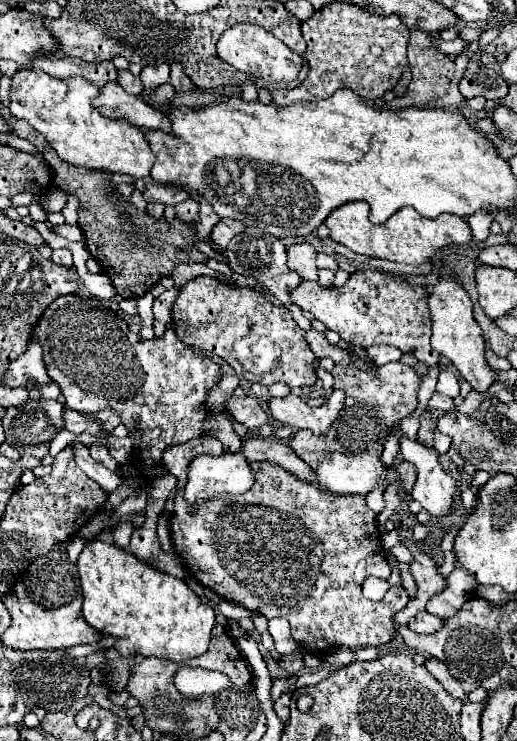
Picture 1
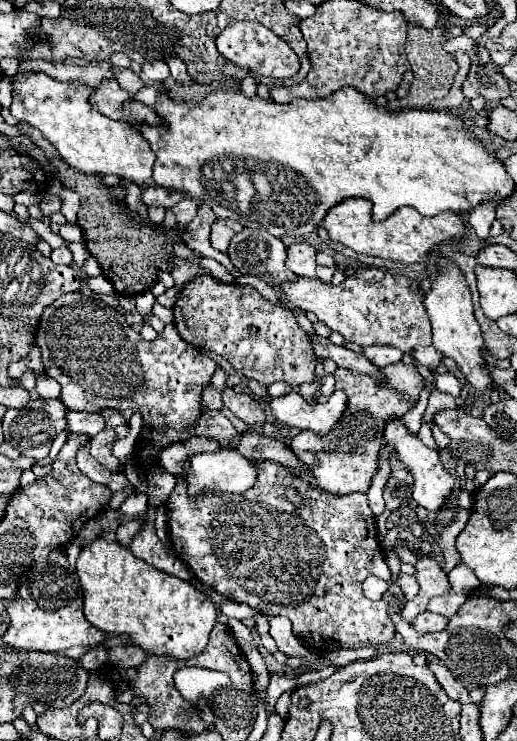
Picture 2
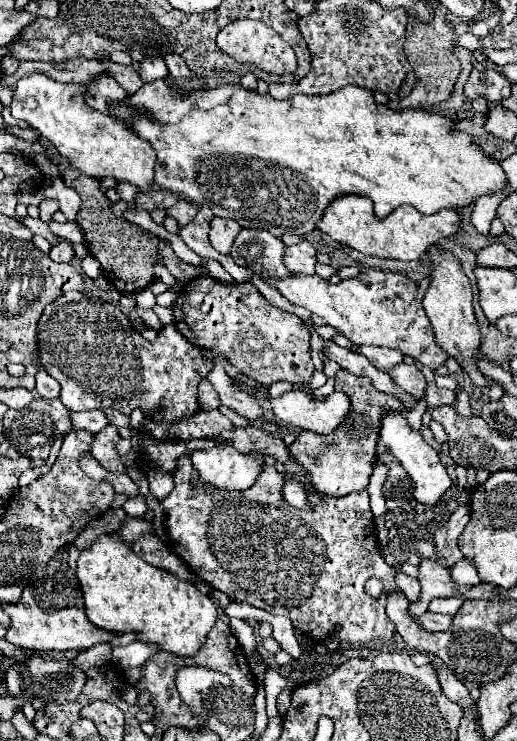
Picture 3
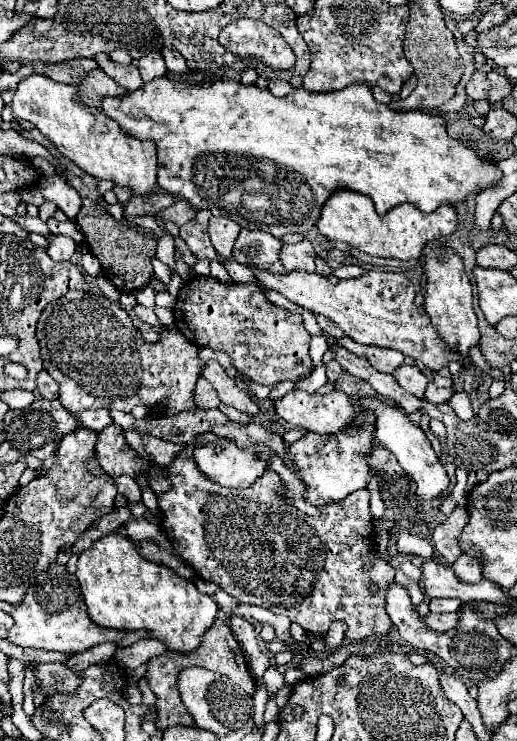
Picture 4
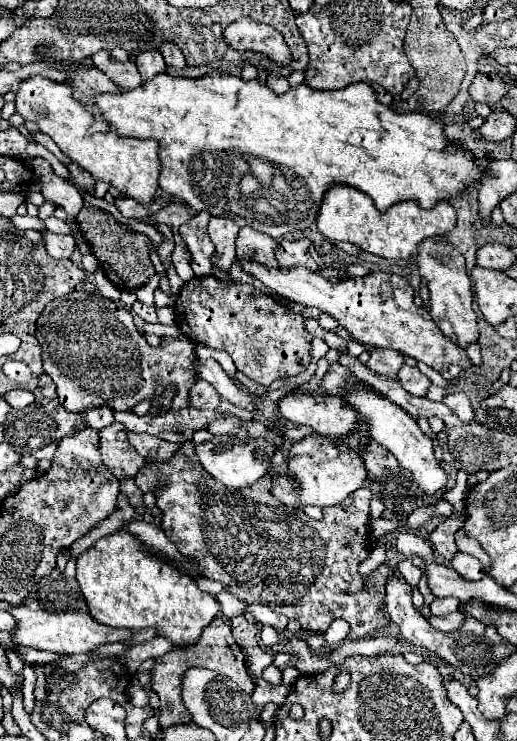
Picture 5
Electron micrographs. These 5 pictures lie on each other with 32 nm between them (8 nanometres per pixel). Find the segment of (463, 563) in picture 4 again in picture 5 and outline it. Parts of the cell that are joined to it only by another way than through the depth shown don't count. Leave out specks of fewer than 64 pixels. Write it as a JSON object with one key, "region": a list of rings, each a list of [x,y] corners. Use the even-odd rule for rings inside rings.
{"region":[[[456,552],[454,554],[452,568],[468,580],[476,580],[476,578],[484,576],[484,570],[480,568],[480,560],[472,554],[466,554],[466,552]]]}

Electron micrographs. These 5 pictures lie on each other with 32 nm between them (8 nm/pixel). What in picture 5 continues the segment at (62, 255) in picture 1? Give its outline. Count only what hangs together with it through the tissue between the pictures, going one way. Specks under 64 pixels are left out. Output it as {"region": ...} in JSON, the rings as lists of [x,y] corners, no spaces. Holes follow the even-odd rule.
{"region":[[[42,230],[40,234],[44,238],[44,246],[50,256],[54,256],[54,258],[70,258],[72,256],[72,250],[76,244],[70,234],[52,234],[48,230]]]}

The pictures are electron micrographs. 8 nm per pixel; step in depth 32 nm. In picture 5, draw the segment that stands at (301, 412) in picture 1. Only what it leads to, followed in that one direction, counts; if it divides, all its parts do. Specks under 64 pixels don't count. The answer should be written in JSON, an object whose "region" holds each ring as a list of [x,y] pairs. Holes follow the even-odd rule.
{"region":[[[298,392],[284,396],[278,406],[286,420],[294,424],[308,424],[318,434],[328,438],[350,436],[358,426],[356,412],[348,406],[342,406],[338,396],[322,398]]]}

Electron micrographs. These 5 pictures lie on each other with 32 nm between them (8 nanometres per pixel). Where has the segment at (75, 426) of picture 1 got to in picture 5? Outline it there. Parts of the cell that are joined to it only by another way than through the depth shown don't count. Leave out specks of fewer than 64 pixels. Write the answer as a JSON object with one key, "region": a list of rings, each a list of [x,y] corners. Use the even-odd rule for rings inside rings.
{"region":[[[98,406],[98,408],[92,408],[86,412],[86,424],[94,430],[102,430],[112,422],[114,422],[114,410],[110,410],[110,408]]]}

